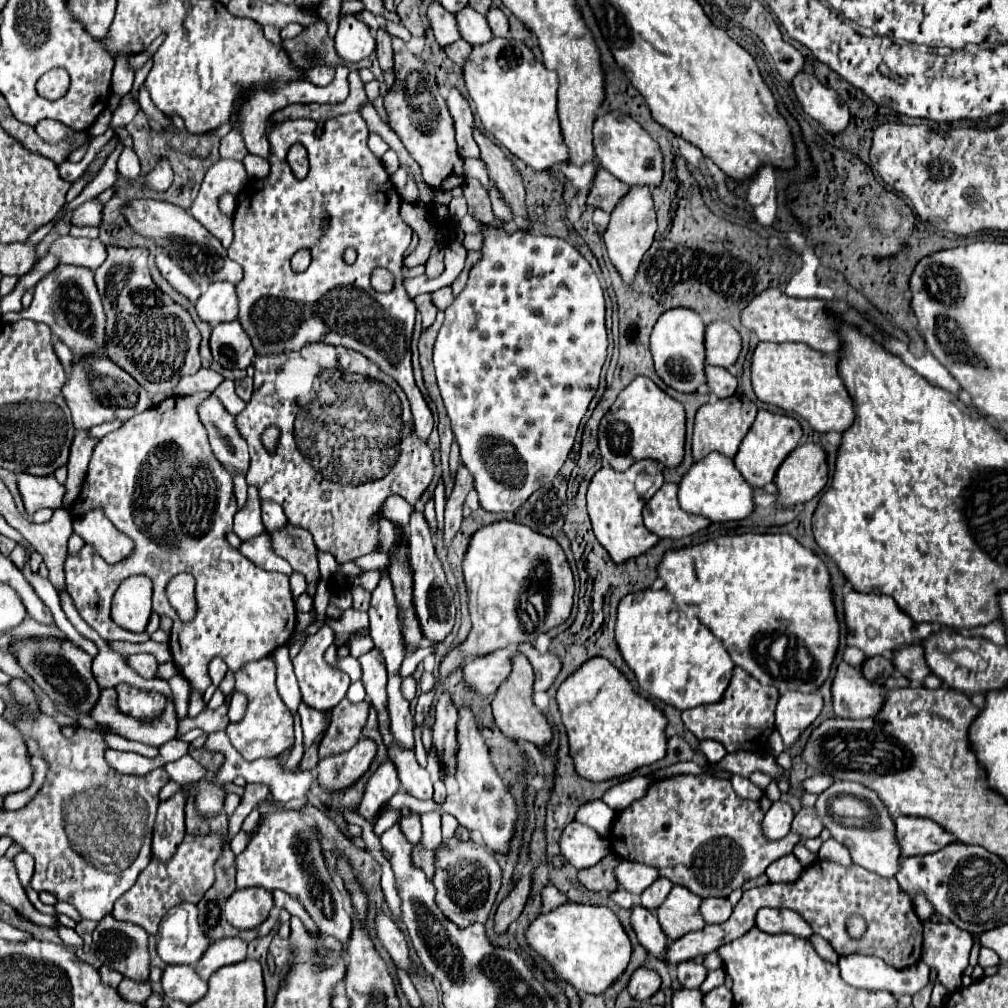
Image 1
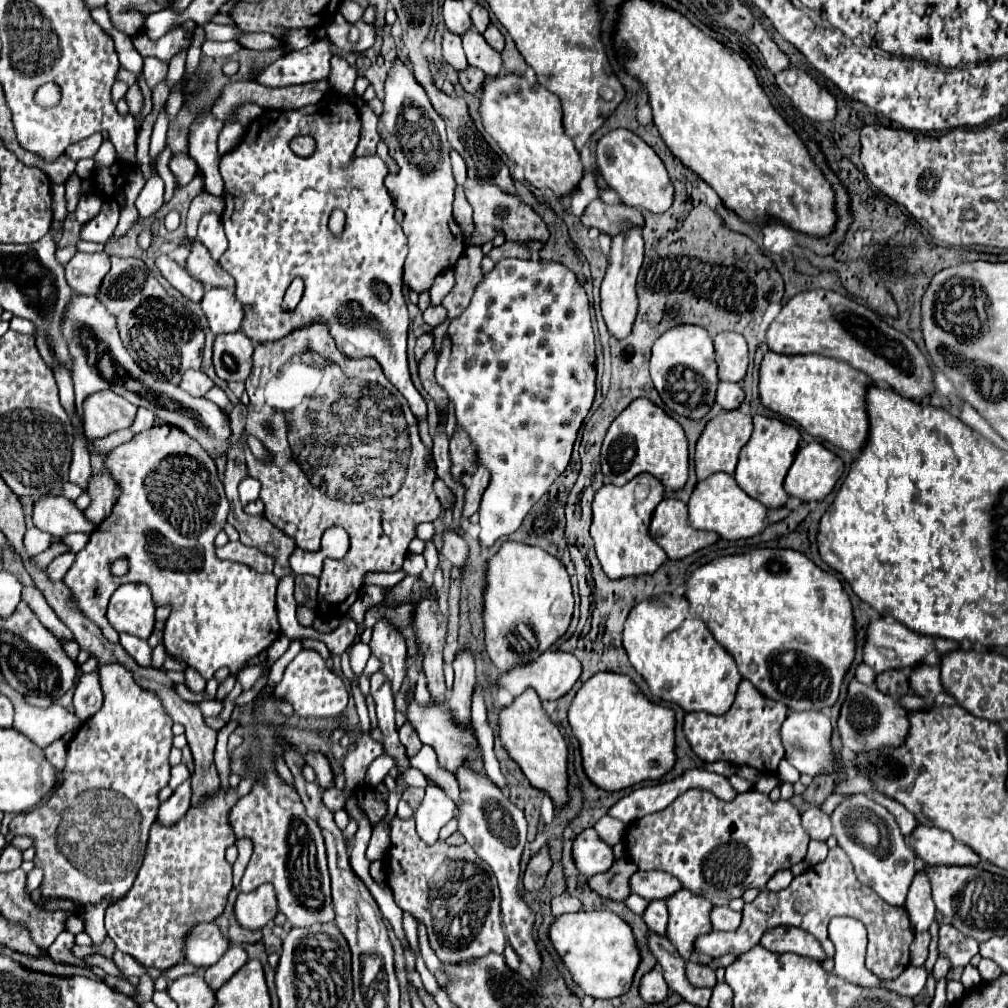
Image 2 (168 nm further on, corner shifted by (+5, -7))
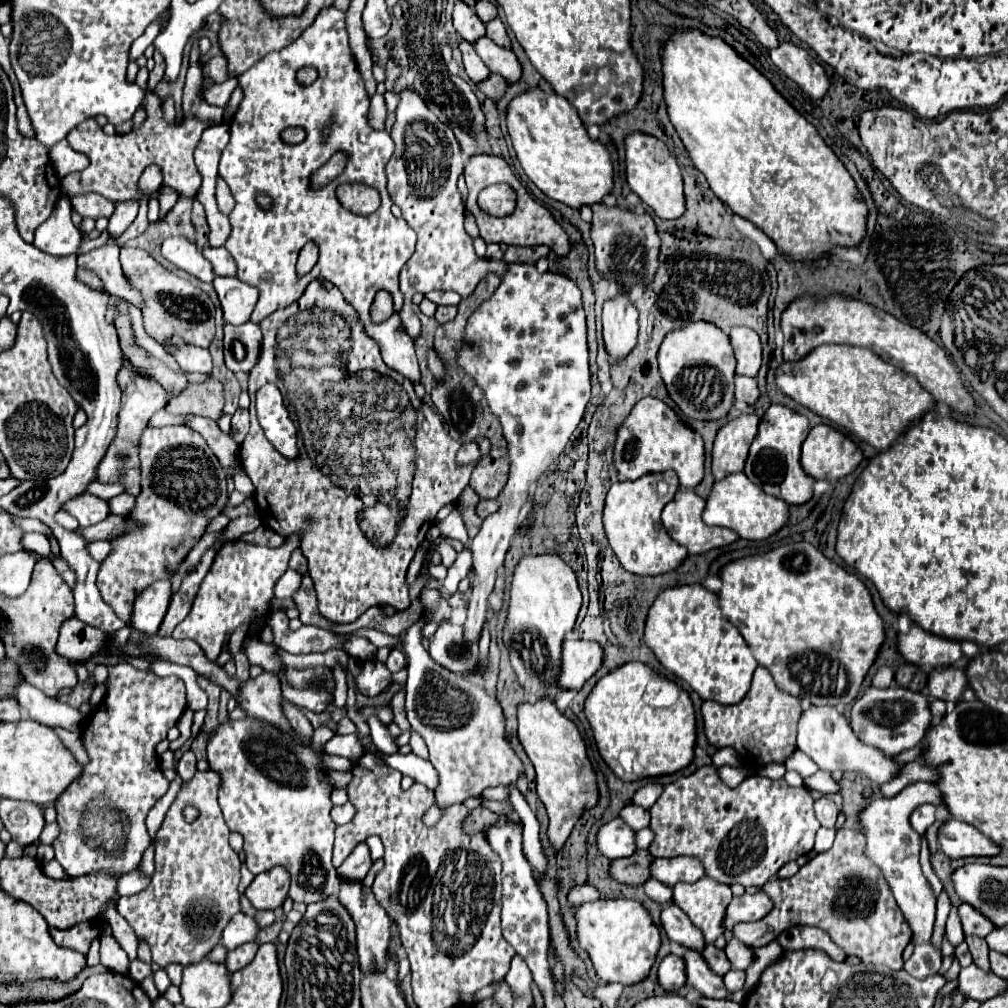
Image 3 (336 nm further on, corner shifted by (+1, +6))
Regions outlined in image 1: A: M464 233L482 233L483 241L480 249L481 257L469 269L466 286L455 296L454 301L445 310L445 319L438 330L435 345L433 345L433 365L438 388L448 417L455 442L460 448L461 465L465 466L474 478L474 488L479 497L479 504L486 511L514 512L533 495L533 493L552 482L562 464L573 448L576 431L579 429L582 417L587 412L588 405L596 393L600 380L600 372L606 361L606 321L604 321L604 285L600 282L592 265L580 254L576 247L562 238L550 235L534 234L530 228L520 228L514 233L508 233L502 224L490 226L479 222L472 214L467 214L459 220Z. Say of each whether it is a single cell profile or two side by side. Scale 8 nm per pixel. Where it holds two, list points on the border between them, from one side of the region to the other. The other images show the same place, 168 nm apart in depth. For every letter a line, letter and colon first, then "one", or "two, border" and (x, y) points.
A: one

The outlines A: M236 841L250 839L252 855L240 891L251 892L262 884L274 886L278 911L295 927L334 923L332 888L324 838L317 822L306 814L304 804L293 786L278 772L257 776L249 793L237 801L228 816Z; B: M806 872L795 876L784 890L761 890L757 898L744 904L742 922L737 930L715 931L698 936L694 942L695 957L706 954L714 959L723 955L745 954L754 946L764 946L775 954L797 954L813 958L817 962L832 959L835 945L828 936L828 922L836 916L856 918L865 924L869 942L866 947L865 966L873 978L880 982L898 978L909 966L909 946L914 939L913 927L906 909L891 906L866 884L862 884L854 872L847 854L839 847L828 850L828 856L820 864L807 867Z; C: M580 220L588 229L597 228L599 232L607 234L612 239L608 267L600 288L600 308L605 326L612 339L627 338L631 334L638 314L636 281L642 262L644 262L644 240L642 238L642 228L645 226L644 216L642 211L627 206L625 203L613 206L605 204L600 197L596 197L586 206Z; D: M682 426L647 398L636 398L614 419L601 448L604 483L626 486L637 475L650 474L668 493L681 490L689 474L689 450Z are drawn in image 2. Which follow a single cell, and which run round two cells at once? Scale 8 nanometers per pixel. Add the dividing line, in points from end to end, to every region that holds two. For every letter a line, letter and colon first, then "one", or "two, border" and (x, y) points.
A: one
B: two, border (760, 942), (760, 939), (772, 927), (796, 926), (808, 931), (820, 944), (828, 958)
C: two, border (641, 229), (634, 226), (617, 233), (611, 238)
D: one

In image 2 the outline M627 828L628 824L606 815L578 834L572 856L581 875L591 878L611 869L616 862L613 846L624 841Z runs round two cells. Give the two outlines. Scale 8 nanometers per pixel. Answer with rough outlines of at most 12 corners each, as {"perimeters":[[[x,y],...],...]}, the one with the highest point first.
{"perimeters":[[[606,815],[593,825],[613,847],[624,841],[628,824]],[[593,827],[574,839],[576,869],[587,878],[616,862]]]}

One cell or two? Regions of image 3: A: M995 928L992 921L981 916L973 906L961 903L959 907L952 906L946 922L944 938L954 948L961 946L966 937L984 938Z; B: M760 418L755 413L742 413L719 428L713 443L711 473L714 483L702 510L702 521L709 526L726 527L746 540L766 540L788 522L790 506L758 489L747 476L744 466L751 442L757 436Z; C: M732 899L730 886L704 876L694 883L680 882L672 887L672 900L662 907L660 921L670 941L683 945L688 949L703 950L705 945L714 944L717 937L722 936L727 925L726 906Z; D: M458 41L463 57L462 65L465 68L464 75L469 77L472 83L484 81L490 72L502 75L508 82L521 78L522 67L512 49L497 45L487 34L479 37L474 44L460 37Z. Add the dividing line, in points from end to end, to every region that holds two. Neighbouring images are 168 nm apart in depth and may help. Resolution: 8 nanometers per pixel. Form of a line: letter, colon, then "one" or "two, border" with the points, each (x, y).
A: two, border (958, 907), (957, 915), (965, 938)
B: two, border (743, 472), (729, 472), (723, 477), (714, 480)
C: two, border (672, 899), (700, 930), (705, 944)
D: two, border (474, 44), (476, 54), (490, 71)

